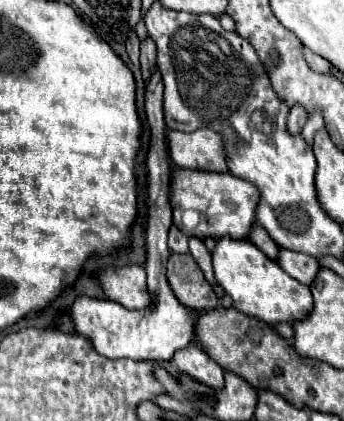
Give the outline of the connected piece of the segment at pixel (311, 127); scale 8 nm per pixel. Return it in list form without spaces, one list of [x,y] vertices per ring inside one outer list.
[[[314,113],[314,115],[310,115],[310,117],[308,117],[308,121],[306,121],[306,125],[302,127],[302,139],[304,139],[308,145],[312,145],[312,141],[314,141],[314,135],[316,135],[320,129],[324,129],[322,115],[320,115],[320,113]]]

